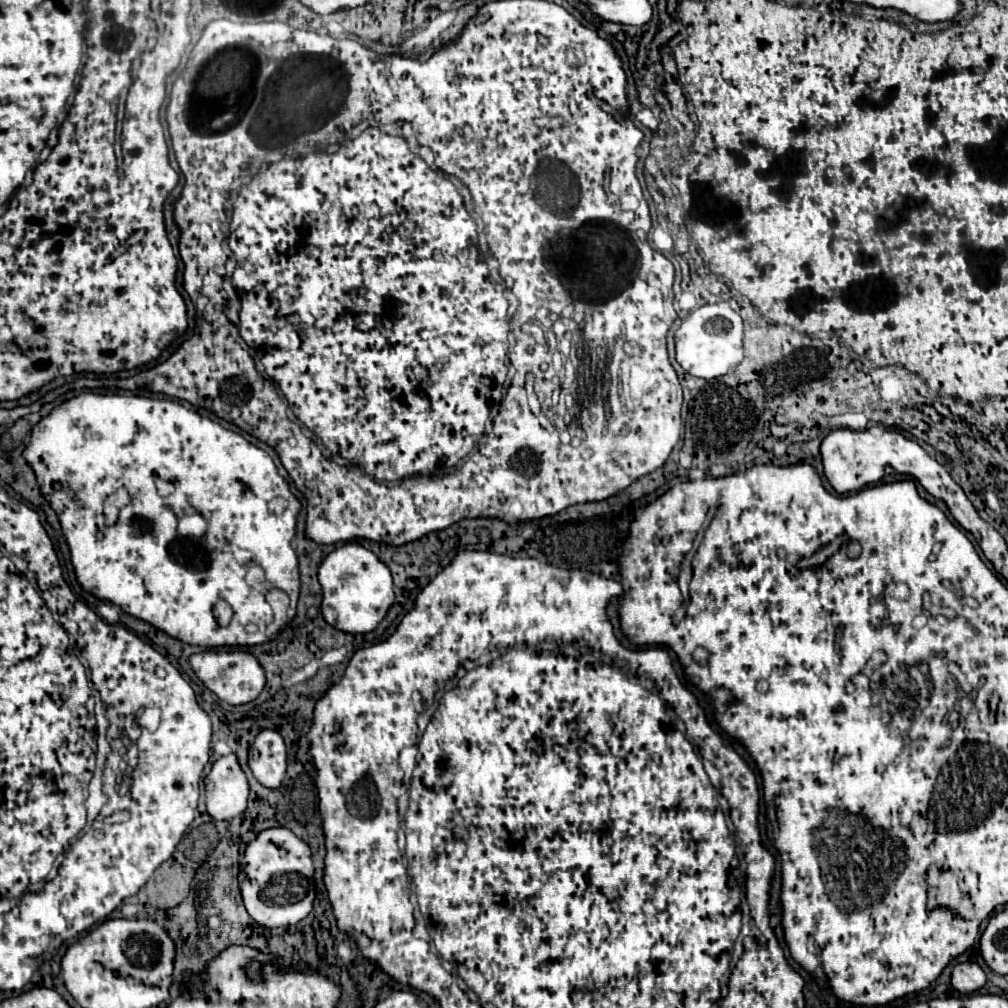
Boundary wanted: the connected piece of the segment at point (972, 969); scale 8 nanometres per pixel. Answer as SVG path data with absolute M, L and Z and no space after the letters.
M959 963L953 967L951 985L959 993L973 993L979 991L987 983L985 971L977 963Z

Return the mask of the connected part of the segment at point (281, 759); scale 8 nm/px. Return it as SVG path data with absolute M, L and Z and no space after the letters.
M263 729L249 749L249 767L255 779L269 789L277 789L287 773L287 751L277 731Z

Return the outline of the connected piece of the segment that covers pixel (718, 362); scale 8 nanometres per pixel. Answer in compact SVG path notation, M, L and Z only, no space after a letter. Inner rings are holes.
M729 303L703 305L687 315L681 327L675 331L677 361L679 365L701 379L715 379L735 369L743 359L743 319Z

